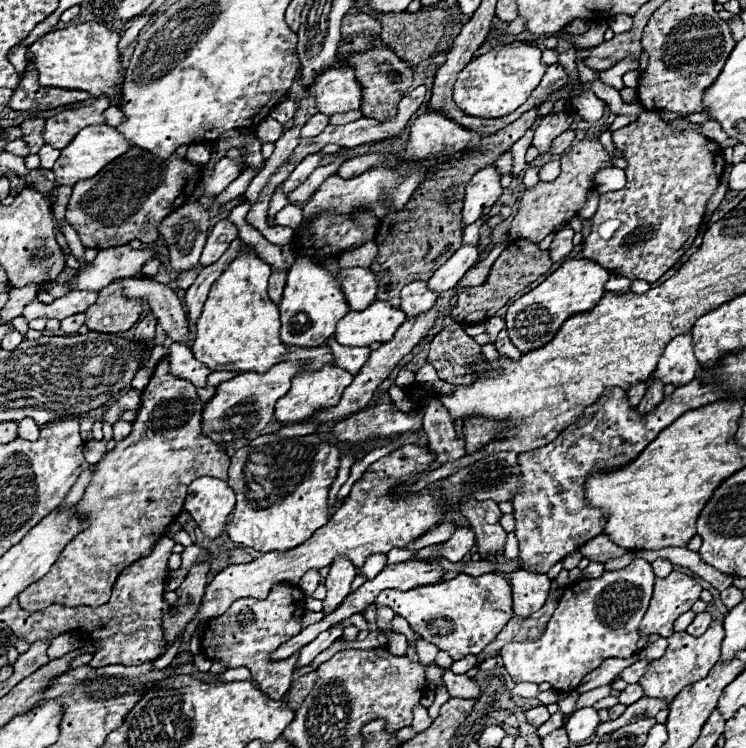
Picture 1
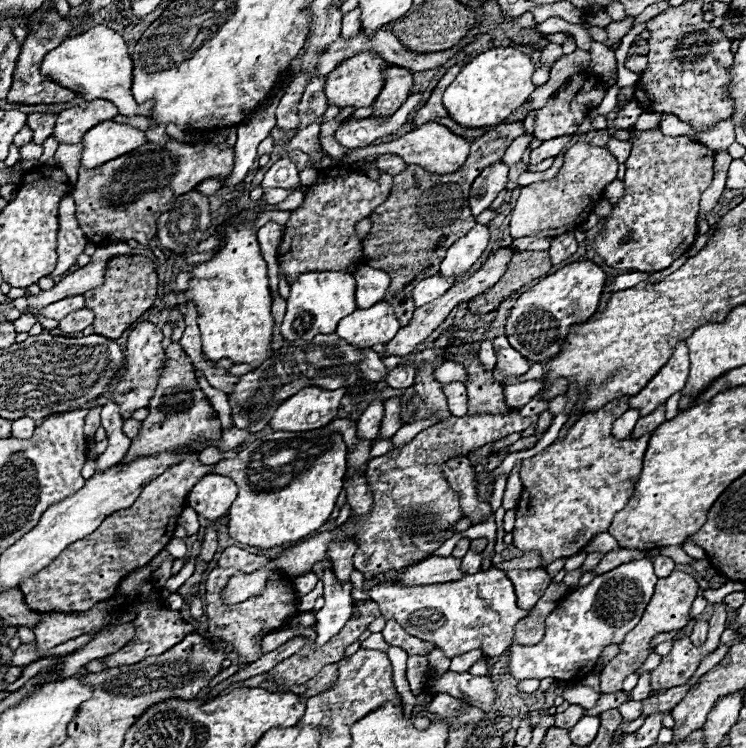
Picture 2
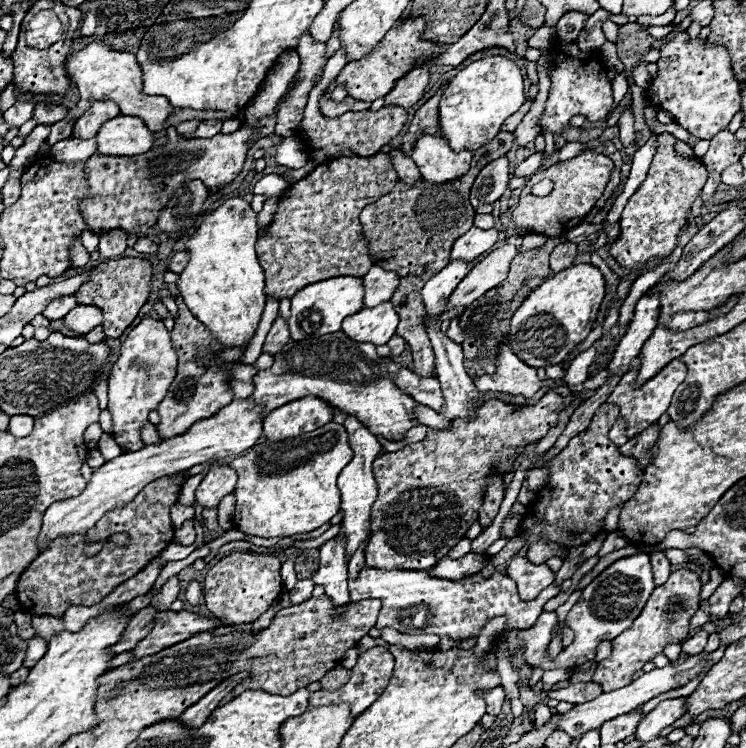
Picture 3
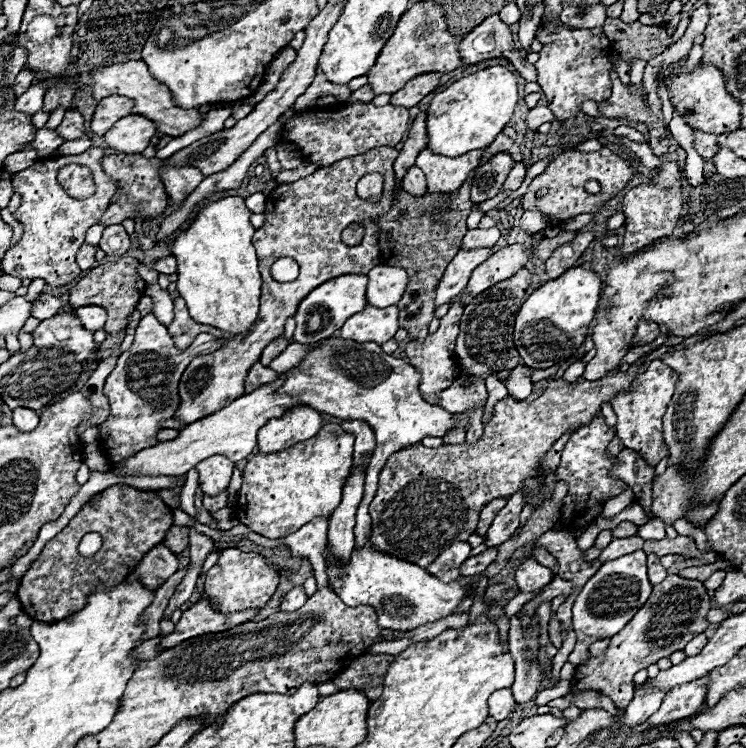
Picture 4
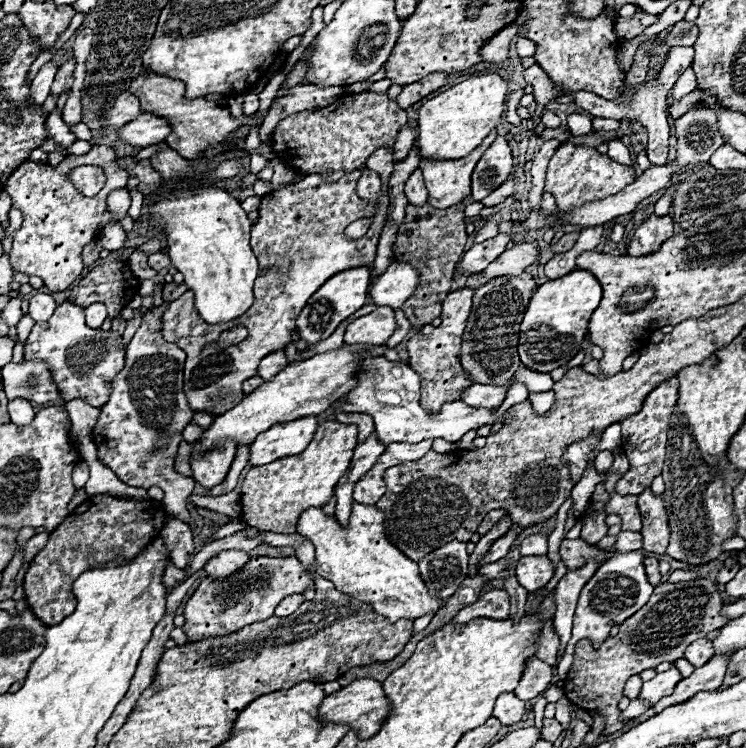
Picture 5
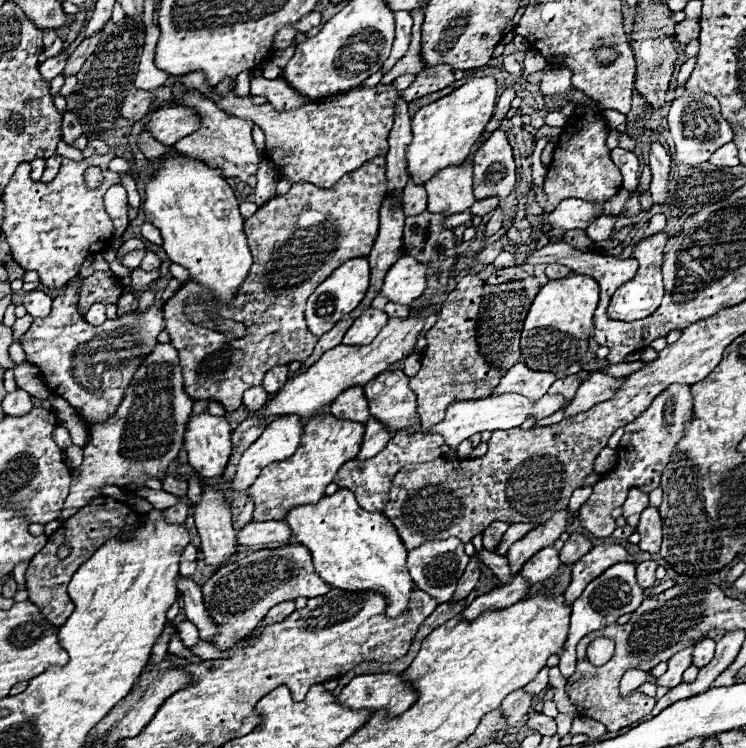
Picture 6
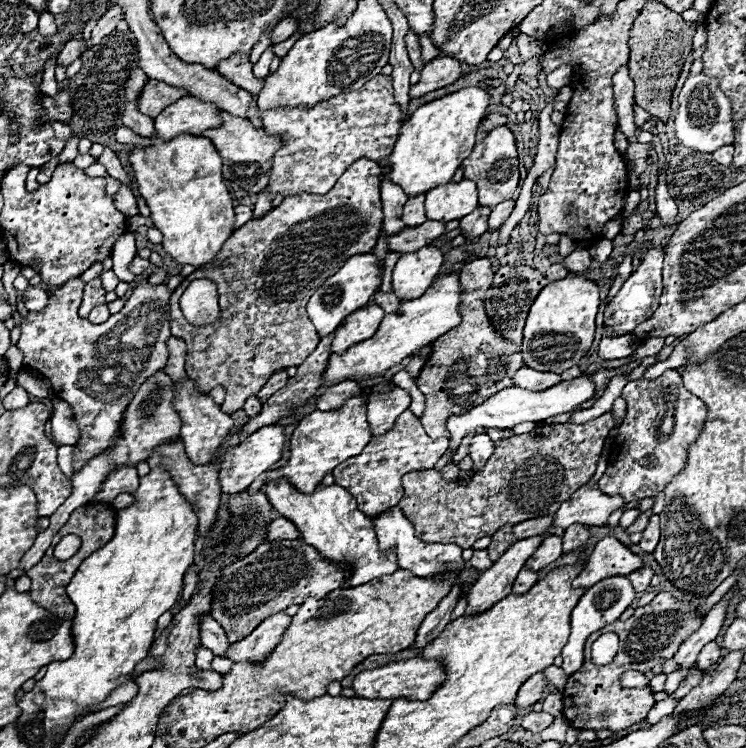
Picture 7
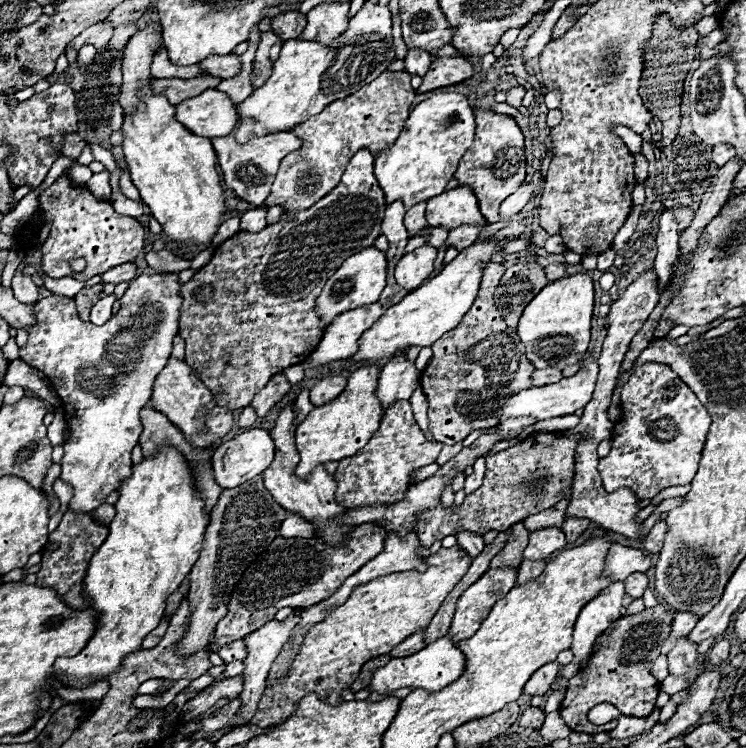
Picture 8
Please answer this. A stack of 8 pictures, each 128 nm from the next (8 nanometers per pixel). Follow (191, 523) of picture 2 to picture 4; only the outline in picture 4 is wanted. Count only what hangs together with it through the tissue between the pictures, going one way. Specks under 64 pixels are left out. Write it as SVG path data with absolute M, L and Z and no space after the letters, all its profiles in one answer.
M172 526L170 532L166 534L164 546L170 548L174 554L180 554L188 548L188 534L190 534L190 530L186 526Z

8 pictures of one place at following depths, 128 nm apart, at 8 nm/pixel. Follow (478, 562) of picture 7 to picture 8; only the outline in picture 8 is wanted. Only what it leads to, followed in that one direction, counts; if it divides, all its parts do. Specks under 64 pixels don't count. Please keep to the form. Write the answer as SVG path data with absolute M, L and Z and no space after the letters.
M458 532L456 538L458 538L460 546L462 546L462 548L472 556L472 558L476 558L476 556L482 552L482 548L486 546L484 540L478 538L478 536L474 536L472 532Z

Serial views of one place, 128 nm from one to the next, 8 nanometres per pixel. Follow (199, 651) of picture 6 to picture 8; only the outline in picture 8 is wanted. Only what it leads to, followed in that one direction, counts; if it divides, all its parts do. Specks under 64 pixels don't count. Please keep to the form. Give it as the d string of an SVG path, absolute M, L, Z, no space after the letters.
M290 614L286 620L278 622L278 620L270 620L268 624L264 624L262 628L258 628L256 632L252 632L250 636L244 638L244 644L246 644L246 658L244 658L244 690L242 690L242 708L238 712L238 716L234 718L234 726L238 724L244 724L248 722L248 718L254 714L254 706L258 704L264 688L266 688L266 678L268 678L268 672L272 668L272 662L276 660L276 656L280 654L282 646L286 644L286 640L290 638L290 632L296 628L296 624L300 622L300 616L298 614Z

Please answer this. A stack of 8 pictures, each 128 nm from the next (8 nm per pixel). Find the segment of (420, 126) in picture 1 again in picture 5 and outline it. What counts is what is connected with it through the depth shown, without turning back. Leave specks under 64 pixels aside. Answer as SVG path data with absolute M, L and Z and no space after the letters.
M494 129L488 138L474 150L470 156L460 160L430 160L424 158L420 162L420 168L424 172L426 188L428 188L428 202L434 208L448 208L454 202L462 202L470 194L470 176L476 168L482 154L490 148L490 144L497 137Z

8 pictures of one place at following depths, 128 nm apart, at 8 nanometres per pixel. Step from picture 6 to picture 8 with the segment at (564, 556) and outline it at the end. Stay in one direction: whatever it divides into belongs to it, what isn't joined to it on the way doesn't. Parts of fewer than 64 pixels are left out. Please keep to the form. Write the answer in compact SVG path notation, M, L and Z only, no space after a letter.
M566 518L564 526L562 526L562 532L566 534L568 544L576 542L576 538L588 528L588 524L590 524L590 520L584 520L584 518Z

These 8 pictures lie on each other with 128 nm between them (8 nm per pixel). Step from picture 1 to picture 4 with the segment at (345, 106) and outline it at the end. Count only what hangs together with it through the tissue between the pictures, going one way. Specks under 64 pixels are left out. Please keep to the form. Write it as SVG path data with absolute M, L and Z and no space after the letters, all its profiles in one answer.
M416 2L404 16L398 20L394 34L382 48L376 64L366 74L368 86L374 94L394 94L398 88L412 80L418 74L426 72L452 72L462 66L458 56L458 44L462 36L452 36L446 28L446 18L440 4L434 2Z

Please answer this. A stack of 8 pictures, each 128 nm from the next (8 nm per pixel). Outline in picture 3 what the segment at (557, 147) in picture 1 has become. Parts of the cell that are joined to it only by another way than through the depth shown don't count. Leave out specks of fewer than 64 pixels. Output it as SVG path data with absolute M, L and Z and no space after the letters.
M544 152L532 154L532 156L526 158L520 166L516 166L514 176L532 176L532 174L536 174L536 172L540 170L540 166L542 166L542 158L544 158Z

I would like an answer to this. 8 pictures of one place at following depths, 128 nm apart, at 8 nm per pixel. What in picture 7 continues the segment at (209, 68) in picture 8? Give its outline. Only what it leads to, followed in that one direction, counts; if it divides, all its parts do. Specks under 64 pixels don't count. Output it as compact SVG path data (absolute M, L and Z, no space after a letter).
M230 56L230 60L222 60L222 64L218 64L216 72L232 84L248 90L250 94L260 94L260 90L264 88L264 78L256 78L252 74L248 56Z

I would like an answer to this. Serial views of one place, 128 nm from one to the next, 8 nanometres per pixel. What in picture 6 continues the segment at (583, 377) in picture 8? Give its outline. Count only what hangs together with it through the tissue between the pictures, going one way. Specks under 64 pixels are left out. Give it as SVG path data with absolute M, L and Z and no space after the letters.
M502 394L502 396L496 396L496 398L480 398L480 400L462 400L462 402L452 402L446 410L446 418L438 424L434 424L430 428L430 434L440 434L444 436L446 444L452 446L452 449L455 450L453 453L447 455L447 458L455 458L456 450L458 444L466 438L470 438L472 434L478 434L478 432L484 432L484 430L510 430L510 428L516 428L520 426L526 418L530 416L536 416L538 420L540 418L546 418L554 412L558 412L560 408L564 406L564 396L560 394L554 394L554 396L542 396L538 402L530 402L528 398L520 396L520 394Z

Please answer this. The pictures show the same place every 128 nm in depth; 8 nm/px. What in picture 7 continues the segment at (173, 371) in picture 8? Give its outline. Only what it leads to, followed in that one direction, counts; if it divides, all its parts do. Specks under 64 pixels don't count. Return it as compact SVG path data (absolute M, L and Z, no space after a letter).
M188 380L184 384L176 384L174 406L178 408L182 424L184 424L182 432L180 432L180 438L184 442L188 458L194 464L200 464L200 466L208 466L214 460L218 460L220 454L222 454L222 442L230 434L230 430L234 426L234 420L228 414L224 414L220 410L220 406L216 406L208 394L198 392L198 388L194 386L192 380Z

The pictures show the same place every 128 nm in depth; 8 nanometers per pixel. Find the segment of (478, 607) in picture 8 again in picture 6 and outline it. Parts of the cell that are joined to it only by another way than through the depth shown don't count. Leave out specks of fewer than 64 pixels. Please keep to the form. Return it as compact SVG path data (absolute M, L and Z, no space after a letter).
M568 510L556 512L546 524L538 524L522 540L518 540L518 544L512 544L510 552L506 552L506 558L510 562L510 570L514 574L518 574L522 564L528 558L532 558L536 552L540 552L540 548L552 546L574 518L576 518L576 514L570 514Z

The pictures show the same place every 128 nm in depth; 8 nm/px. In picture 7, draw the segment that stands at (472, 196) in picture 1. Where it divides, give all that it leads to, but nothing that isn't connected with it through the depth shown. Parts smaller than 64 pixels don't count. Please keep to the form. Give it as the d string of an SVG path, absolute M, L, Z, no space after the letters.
M498 126L488 136L474 146L472 154L462 162L464 166L464 178L474 180L478 186L478 200L482 206L494 208L494 204L500 204L502 200L510 200L514 190L518 188L518 154L516 154L516 140L512 132L506 126Z

